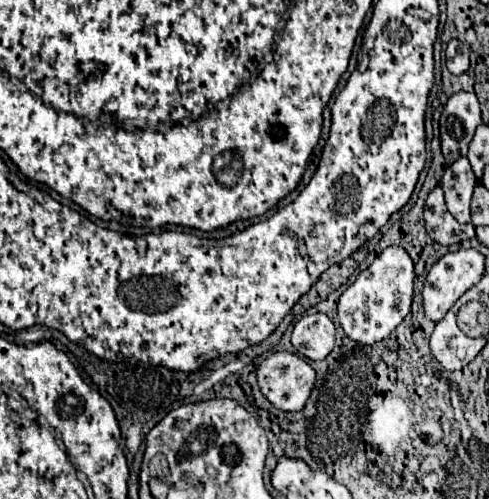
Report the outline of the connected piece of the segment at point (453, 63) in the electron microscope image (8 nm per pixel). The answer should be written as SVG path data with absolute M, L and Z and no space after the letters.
M451 39L449 45L447 45L447 67L453 75L461 75L469 69L469 49L457 41L457 39Z

